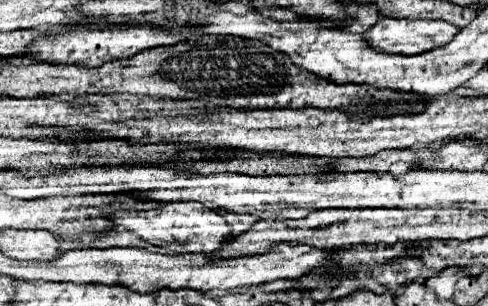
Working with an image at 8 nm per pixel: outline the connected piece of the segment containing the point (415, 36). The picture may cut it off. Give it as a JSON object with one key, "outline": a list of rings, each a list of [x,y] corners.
{"outline":[[[381,18],[375,26],[365,32],[367,44],[377,52],[391,52],[391,54],[421,54],[435,46],[447,44],[459,32],[457,26],[445,20],[407,20],[407,18]]]}

